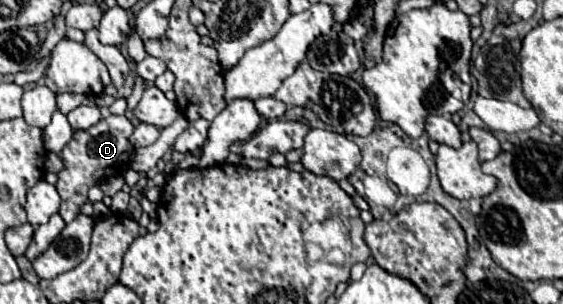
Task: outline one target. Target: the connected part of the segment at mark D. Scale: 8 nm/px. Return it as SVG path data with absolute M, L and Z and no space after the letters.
M109 115L101 119L97 125L93 125L91 129L73 133L71 141L59 153L63 161L63 169L57 173L57 183L55 183L61 195L59 215L65 219L65 223L73 221L79 215L79 207L87 201L89 187L97 185L105 177L119 175L129 167L129 157L133 153L133 147L129 143L131 133L133 133L133 125L123 115Z

